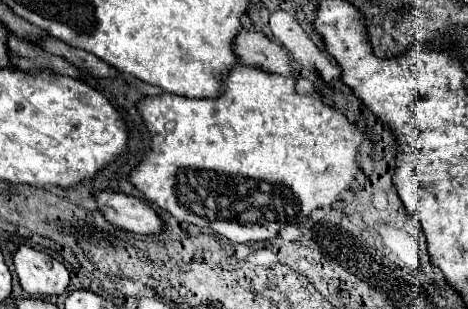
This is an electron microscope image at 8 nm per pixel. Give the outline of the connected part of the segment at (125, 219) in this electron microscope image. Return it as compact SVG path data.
M100 191L96 195L96 203L100 205L104 217L120 229L140 235L156 235L164 231L164 223L158 213L136 197L114 191Z

